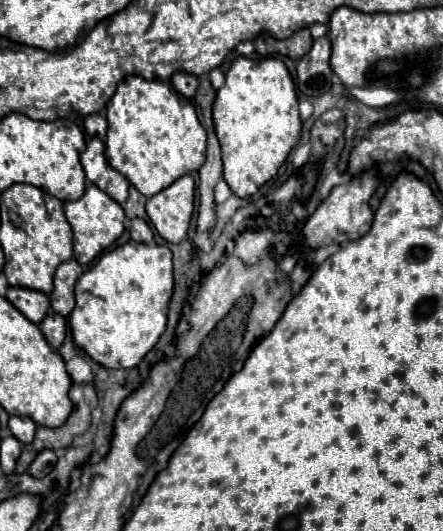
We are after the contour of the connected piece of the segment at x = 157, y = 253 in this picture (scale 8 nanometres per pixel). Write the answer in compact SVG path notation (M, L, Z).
M128 242L102 254L74 288L76 306L68 318L74 344L106 368L136 368L166 330L172 286L172 252L166 246Z

